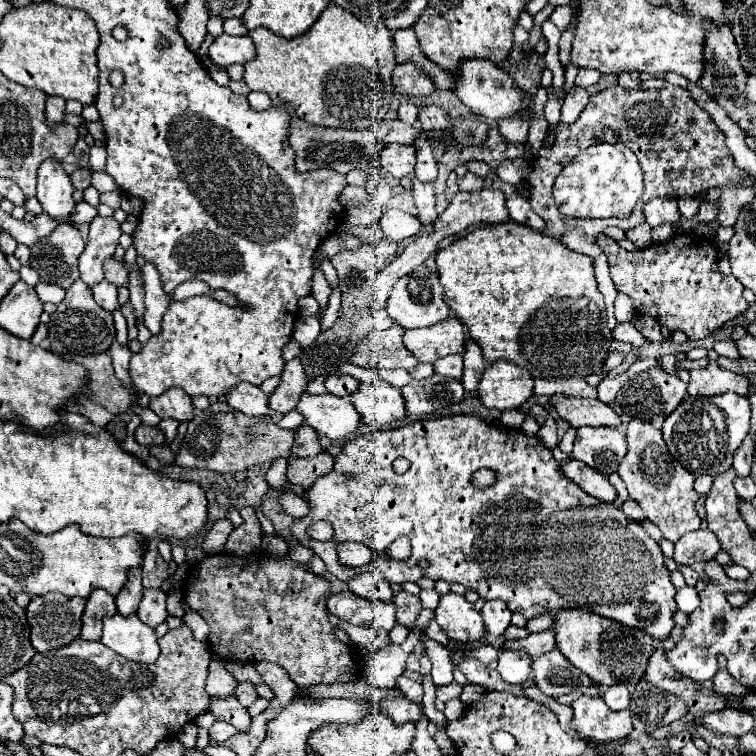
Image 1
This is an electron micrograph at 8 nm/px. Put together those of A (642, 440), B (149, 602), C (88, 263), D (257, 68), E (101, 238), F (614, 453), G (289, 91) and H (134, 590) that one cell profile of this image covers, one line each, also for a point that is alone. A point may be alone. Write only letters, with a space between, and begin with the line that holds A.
A
B
C E
D G
F
H

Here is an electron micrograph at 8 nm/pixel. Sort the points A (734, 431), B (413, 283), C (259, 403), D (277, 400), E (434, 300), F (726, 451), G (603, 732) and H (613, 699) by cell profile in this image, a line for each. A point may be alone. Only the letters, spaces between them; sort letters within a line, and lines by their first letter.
A F
B E
C
D
G
H

